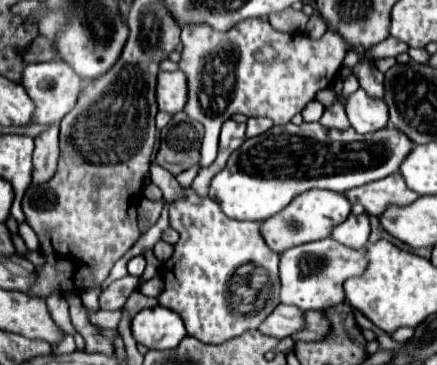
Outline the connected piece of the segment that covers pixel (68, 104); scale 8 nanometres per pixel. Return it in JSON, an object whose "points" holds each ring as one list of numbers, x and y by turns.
{"points":[[42,62,42,64,26,64,22,72,22,82,24,90,34,102,34,114,32,114,32,124,54,124,60,122,76,104,76,98,84,86,82,78,66,64,66,62]]}

